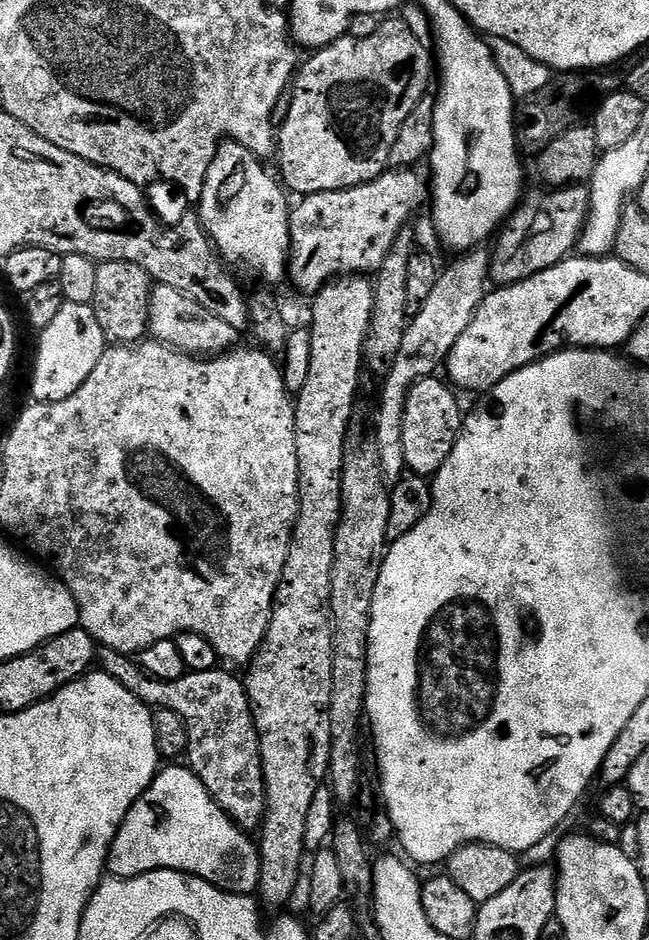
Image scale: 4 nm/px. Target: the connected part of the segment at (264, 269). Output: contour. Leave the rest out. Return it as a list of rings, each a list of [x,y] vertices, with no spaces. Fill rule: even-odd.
[[[233,140],[217,144],[210,170],[206,170],[198,215],[209,240],[229,265],[237,264],[261,276],[265,285],[276,286],[288,274],[290,203],[281,181],[263,167],[267,168],[246,146]]]

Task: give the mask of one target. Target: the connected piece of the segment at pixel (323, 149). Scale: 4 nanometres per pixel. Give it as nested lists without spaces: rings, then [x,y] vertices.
[[[403,18],[385,19],[370,38],[343,36],[309,56],[312,57],[305,64],[303,61],[294,77],[287,101],[288,113],[284,125],[281,123],[278,128],[278,176],[283,187],[289,193],[297,192],[300,198],[315,192],[353,188],[382,175],[389,167],[390,150],[394,138],[398,138],[398,130],[402,130],[402,122],[406,122],[420,99],[429,95],[428,83],[434,80],[433,53],[429,45],[418,42]]]

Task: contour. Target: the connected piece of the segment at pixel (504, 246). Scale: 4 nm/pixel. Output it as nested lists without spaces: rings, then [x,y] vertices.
[[[569,186],[543,191],[533,196],[525,195],[516,211],[499,229],[495,237],[496,249],[493,247],[490,252],[492,261],[488,274],[493,285],[522,282],[560,263],[577,247],[580,232],[588,221],[588,188]]]

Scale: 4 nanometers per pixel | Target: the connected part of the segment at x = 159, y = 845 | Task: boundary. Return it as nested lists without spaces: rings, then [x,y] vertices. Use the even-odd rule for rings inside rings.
[[[164,766],[157,771],[152,785],[139,796],[134,806],[126,814],[122,826],[108,851],[107,871],[113,877],[128,880],[131,876],[141,876],[147,872],[157,872],[169,868],[175,872],[185,872],[197,876],[221,888],[224,892],[234,892],[237,896],[252,896],[260,887],[260,850],[245,829],[239,828],[226,813],[210,798],[206,786],[187,766]]]

